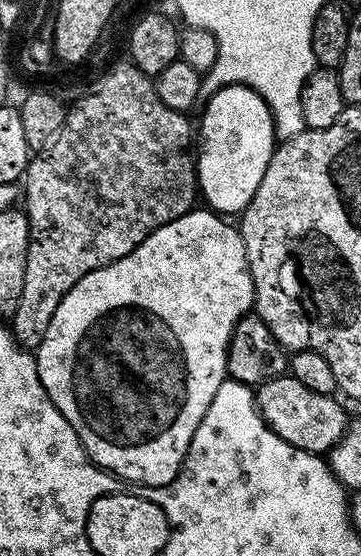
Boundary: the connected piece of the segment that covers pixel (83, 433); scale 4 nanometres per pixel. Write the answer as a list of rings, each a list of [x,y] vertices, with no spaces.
[[[192,209],[191,213],[154,230],[137,249],[129,252],[129,256],[105,268],[89,272],[89,276],[77,280],[77,284],[73,284],[61,304],[57,304],[57,312],[53,312],[53,320],[49,320],[49,332],[45,332],[45,340],[41,340],[39,349],[34,351],[40,384],[45,388],[49,400],[53,400],[57,412],[65,416],[65,420],[79,437],[79,443],[87,449],[87,454],[107,469],[107,473],[139,484],[166,484],[179,476],[189,444],[197,432],[197,424],[201,424],[205,412],[209,412],[209,404],[213,404],[217,388],[221,388],[228,377],[227,349],[231,347],[235,326],[255,304],[255,289],[245,256],[245,244],[238,229],[234,225],[226,226],[223,223],[226,221],[214,210],[199,209]]]

